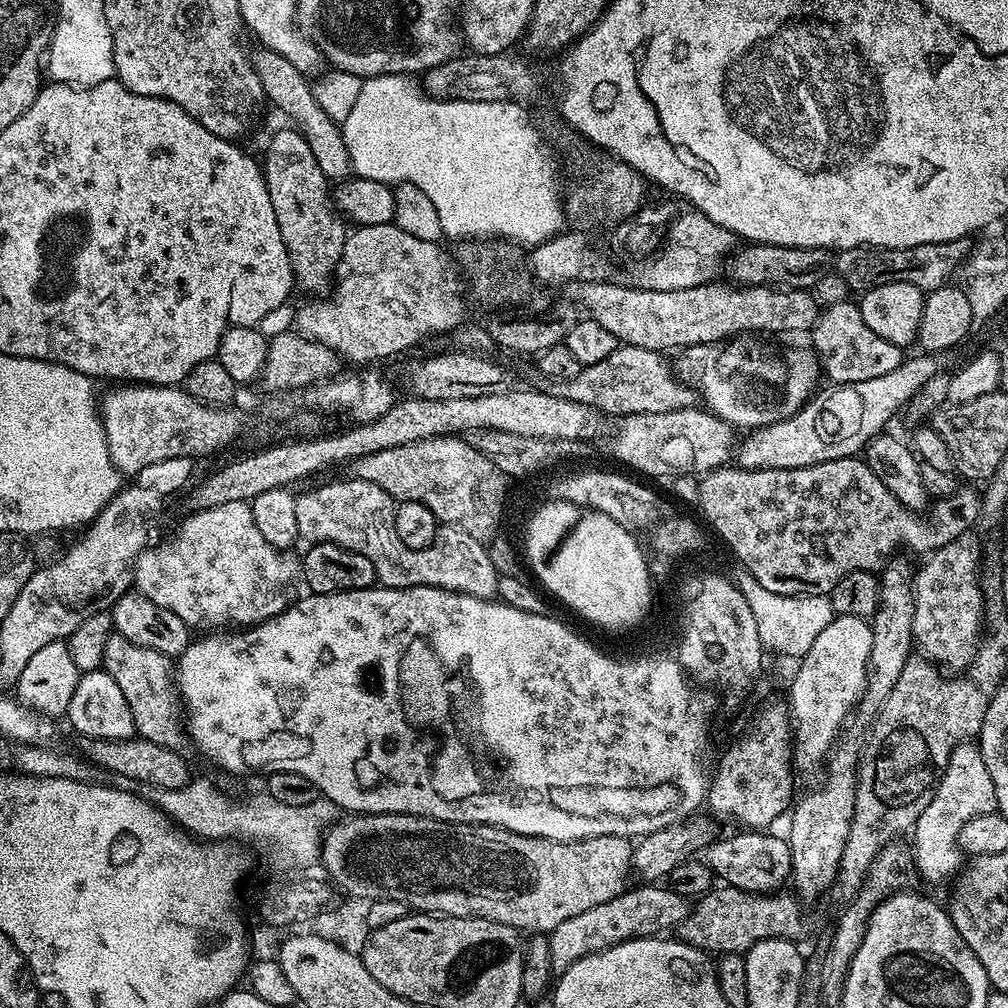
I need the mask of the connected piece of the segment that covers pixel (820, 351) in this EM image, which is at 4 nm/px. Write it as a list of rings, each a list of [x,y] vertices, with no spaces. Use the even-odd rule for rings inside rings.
[[[848,298],[827,305],[817,315],[816,323],[810,329],[811,336],[810,344],[819,359],[823,375],[827,379],[829,376],[833,380],[831,383],[836,386],[866,382],[866,378],[890,374],[890,370],[898,370],[898,366],[906,359],[899,346],[894,342],[886,342],[886,338],[878,338],[878,334],[866,326],[859,303]]]

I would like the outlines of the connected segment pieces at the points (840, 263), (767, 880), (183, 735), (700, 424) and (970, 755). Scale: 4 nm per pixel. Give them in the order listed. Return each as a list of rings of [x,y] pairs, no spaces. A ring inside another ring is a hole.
[[[967,239],[951,240],[941,244],[923,244],[909,248],[873,248],[840,250],[834,256],[834,272],[845,280],[849,293],[863,294],[874,290],[874,286],[886,286],[890,282],[910,282],[925,294],[949,283],[952,271],[959,269],[967,260],[970,244]]]
[[[743,830],[737,836],[724,836],[713,839],[711,844],[704,845],[702,849],[702,859],[704,865],[711,870],[713,877],[717,881],[723,882],[730,888],[741,888],[744,892],[766,892],[775,893],[776,888],[783,880],[789,879],[792,870],[792,859],[788,849],[787,839],[783,835],[767,836],[764,830]]]
[[[114,634],[106,642],[102,668],[110,674],[110,678],[114,678],[114,682],[118,682],[118,687],[126,698],[126,706],[130,706],[130,714],[134,718],[139,739],[158,742],[158,746],[166,746],[179,753],[185,751],[184,747],[189,747],[190,737],[182,723],[182,701],[177,681],[174,679],[174,664],[169,657],[158,654],[158,650],[146,650],[146,646],[134,646],[134,642]]]
[[[700,406],[662,414],[630,414],[617,424],[620,425],[612,440],[613,454],[622,463],[648,476],[656,476],[659,472],[711,472],[721,467],[727,456],[729,459],[733,455],[738,440],[733,425]]]
[[[979,743],[960,744],[948,756],[948,765],[944,773],[938,776],[934,791],[914,827],[916,841],[910,844],[910,856],[914,861],[915,871],[924,880],[932,884],[940,884],[947,876],[955,877],[961,871],[960,831],[970,818],[981,816],[987,812],[997,811],[994,782],[990,782],[990,770],[986,770],[986,762],[980,753]]]

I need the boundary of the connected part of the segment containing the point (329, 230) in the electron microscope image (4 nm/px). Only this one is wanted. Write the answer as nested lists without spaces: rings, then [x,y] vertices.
[[[295,127],[280,128],[268,140],[262,156],[262,171],[266,190],[270,190],[270,206],[274,206],[274,218],[278,222],[278,230],[282,234],[282,242],[288,251],[288,260],[292,263],[292,275],[295,283],[304,288],[320,288],[333,279],[336,264],[340,261],[342,246],[346,239],[345,221],[333,207],[334,200],[328,197],[330,182],[322,174],[314,154],[310,154],[310,146]]]

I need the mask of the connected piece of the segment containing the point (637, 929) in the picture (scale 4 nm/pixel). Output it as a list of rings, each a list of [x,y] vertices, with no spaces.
[[[648,882],[643,886],[636,886],[640,888],[629,887],[627,890],[620,893],[620,895],[615,896],[610,902],[602,902],[602,906],[594,906],[590,910],[586,910],[582,914],[574,914],[574,918],[566,918],[566,922],[562,922],[558,927],[550,933],[550,943],[552,945],[552,967],[556,970],[563,970],[570,967],[574,962],[578,962],[584,956],[588,955],[590,952],[601,952],[604,948],[609,948],[615,944],[620,944],[624,940],[635,940],[641,936],[660,936],[661,934],[667,933],[664,932],[667,928],[675,929],[685,918],[688,917],[690,911],[690,900],[689,897],[678,894],[673,890],[671,886],[661,886],[656,882]]]

